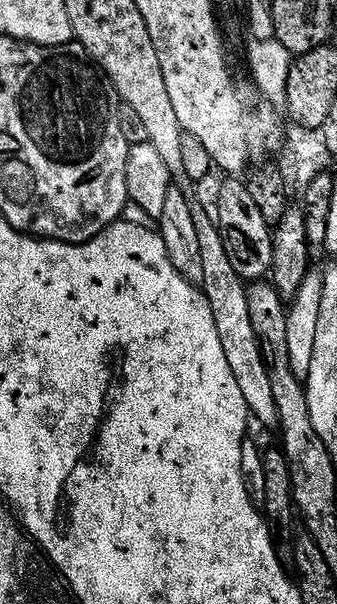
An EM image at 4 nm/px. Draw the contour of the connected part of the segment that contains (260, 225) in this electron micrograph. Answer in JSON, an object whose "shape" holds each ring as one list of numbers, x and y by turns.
{"shape":[[236,177,224,179,219,213,218,223,222,228,227,255,235,272,240,279,248,283,263,280,271,272,273,263,273,230,259,212,258,205,255,204,254,197,243,180]]}

